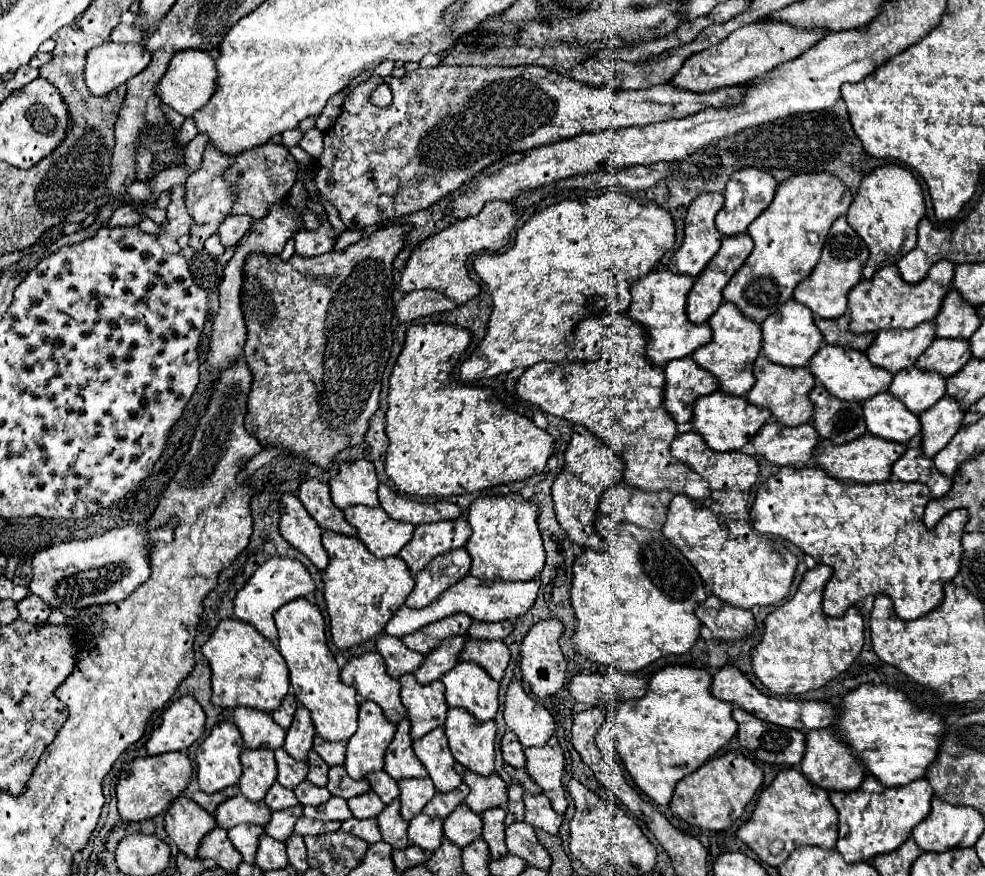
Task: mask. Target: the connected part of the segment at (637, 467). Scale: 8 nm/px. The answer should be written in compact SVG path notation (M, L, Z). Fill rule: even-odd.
M605 315L599 319L587 319L583 323L579 323L577 327L579 331L585 333L595 333L601 337L601 341L605 345L601 347L599 359L597 361L579 360L577 358L577 344L573 333L569 341L569 351L565 355L565 360L561 363L539 363L533 365L529 369L525 369L525 373L517 379L517 395L533 405L537 405L539 409L543 409L549 415L567 419L571 423L579 423L583 427L587 427L593 435L597 435L603 443L607 443L611 447L611 451L623 459L625 463L625 485L639 489L639 491L671 491L675 495L687 495L693 501L703 501L709 497L709 487L707 483L703 483L703 479L699 475L695 475L695 471L691 471L687 465L677 463L669 457L669 445L677 435L675 429L675 421L667 415L667 411L663 411L663 367L649 363L649 359L645 357L645 331L641 327L637 327L635 321L631 321L627 315Z

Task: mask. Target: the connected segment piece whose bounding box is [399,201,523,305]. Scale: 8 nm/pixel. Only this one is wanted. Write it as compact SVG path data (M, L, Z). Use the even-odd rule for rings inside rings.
M491 201L485 203L483 211L477 217L457 221L443 229L441 233L425 239L409 257L401 271L401 281L399 289L409 293L415 289L437 289L443 291L449 299L455 299L459 305L467 303L479 293L479 285L471 281L465 261L469 255L479 253L479 251L499 251L501 247L507 245L509 233L515 227L517 219L523 215L521 209L517 209L515 203L507 201Z

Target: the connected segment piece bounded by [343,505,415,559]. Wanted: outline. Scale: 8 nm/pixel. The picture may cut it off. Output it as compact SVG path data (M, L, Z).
M347 507L345 519L359 531L359 539L379 559L397 555L413 537L413 525L389 519L381 507Z

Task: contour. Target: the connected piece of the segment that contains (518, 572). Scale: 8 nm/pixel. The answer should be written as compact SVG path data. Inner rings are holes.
M511 493L505 497L479 497L471 503L467 513L467 523L471 527L471 537L465 549L471 555L471 575L485 581L531 581L539 579L545 565L545 551L541 543L541 535L537 529L537 505L525 501L519 493Z

